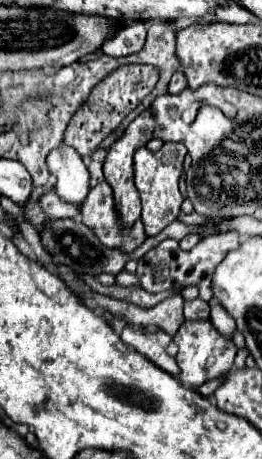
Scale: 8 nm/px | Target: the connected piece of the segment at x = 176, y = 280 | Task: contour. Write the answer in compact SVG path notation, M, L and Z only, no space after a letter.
M235 232L205 236L191 250L181 250L177 240L167 238L161 244L157 244L155 248L151 248L143 258L139 258L139 266L137 266L135 274L139 278L141 288L145 288L147 292L165 292L165 290L177 292L177 290L183 290L187 286L197 286L199 288L199 298L209 302L211 296L213 296L213 292L211 292L213 268L221 262L225 252L237 248L237 244L239 244L239 234L235 234Z

